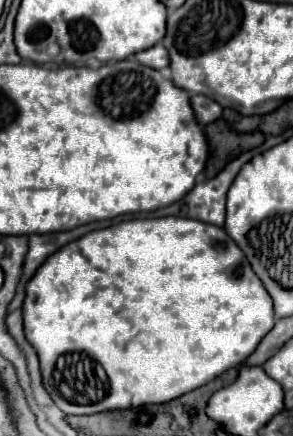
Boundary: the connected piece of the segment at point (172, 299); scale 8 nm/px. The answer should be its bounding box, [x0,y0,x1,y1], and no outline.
[24,216,274,415]

